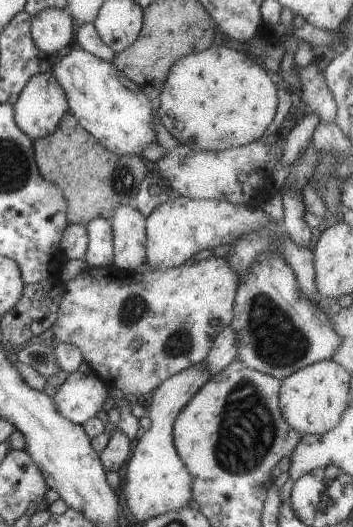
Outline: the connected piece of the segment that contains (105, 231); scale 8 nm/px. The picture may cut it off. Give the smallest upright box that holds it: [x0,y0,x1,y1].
[84,217,113,268]

